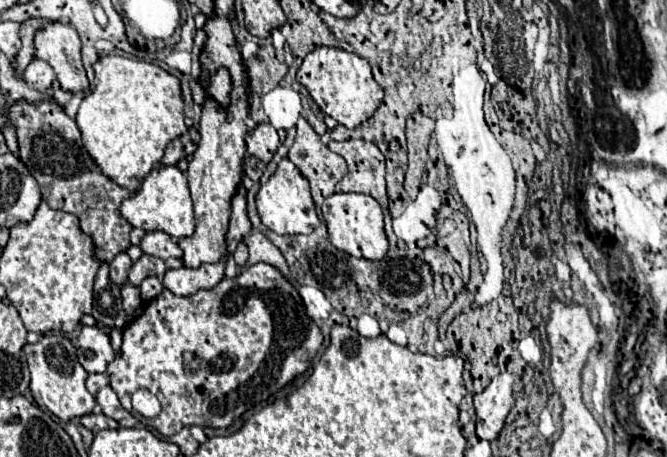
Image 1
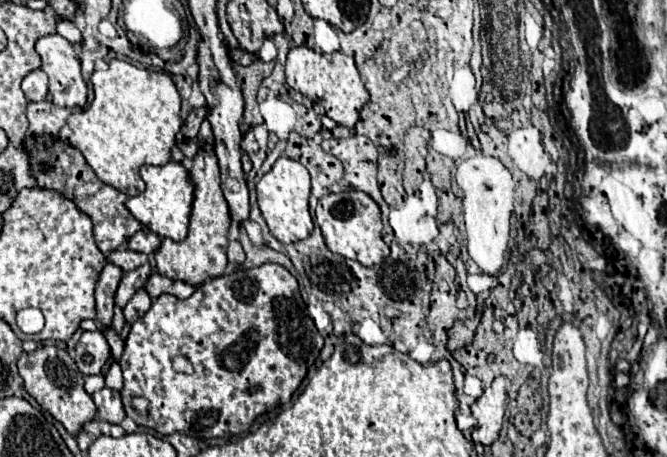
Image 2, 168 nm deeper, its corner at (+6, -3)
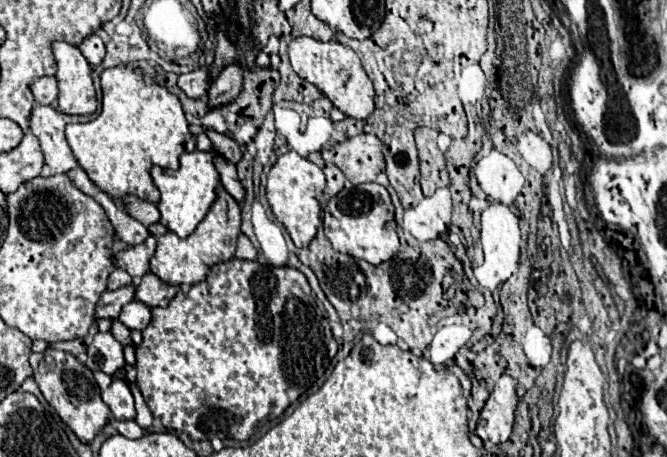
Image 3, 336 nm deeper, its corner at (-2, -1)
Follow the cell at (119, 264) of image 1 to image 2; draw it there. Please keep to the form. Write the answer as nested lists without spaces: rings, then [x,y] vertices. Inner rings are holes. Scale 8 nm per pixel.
[[[106,264],[104,270],[100,272],[100,280],[96,284],[96,314],[98,322],[102,324],[100,328],[108,328],[112,322],[112,308],[114,308],[114,294],[118,288],[118,282],[122,278],[122,268],[114,264]]]

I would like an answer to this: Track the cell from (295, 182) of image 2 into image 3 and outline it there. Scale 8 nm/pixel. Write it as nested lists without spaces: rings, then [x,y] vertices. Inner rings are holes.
[[[290,150],[282,154],[272,170],[268,172],[268,182],[266,182],[266,196],[268,204],[276,216],[276,220],[286,228],[290,234],[292,242],[296,248],[306,248],[310,240],[314,238],[318,226],[322,224],[320,218],[320,198],[326,188],[326,178],[324,172],[310,160],[302,158],[298,152]]]

